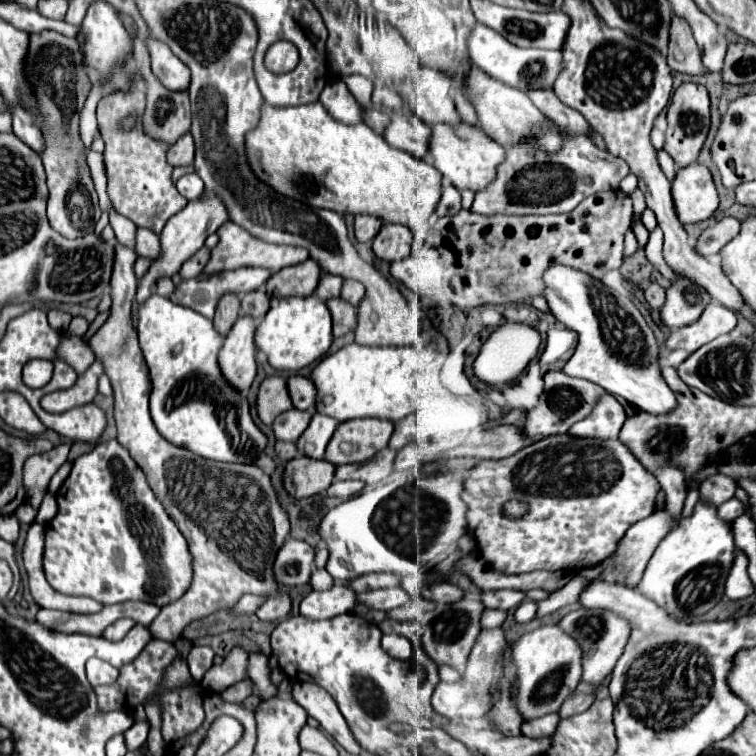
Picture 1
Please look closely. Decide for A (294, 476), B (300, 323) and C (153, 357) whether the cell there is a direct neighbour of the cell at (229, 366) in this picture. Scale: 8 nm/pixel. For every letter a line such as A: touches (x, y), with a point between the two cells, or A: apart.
A: apart
B: touches (254, 338)
C: touches (222, 371)

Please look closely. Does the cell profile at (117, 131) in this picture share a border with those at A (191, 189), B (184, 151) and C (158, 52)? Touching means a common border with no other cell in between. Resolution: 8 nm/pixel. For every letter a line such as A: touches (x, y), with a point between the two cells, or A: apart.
A: touches (179, 192)
B: touches (166, 158)
C: apart

